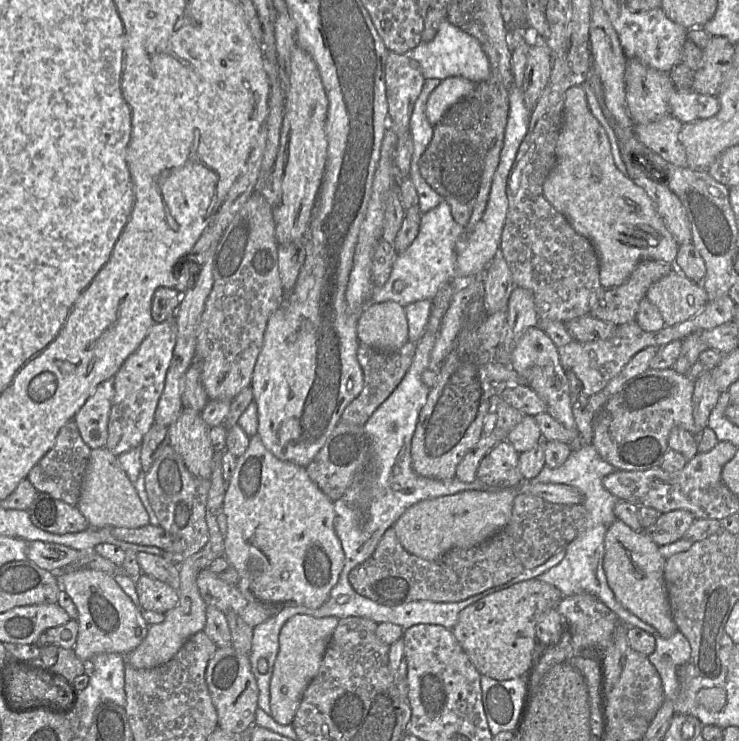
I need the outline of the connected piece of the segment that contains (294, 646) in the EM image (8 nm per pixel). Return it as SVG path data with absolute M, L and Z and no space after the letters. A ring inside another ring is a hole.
M298 614L291 617L281 628L279 652L270 682L271 716L281 725L291 725L303 694L319 672L322 659L339 618L317 618Z

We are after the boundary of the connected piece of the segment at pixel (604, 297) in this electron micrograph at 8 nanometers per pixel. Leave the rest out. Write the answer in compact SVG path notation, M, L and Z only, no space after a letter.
M641 261L623 284L603 290L589 314L616 326L634 322L640 301L651 285L675 269L674 264L666 262Z

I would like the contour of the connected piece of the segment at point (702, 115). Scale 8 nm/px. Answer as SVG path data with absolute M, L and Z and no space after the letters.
M675 90L669 98L669 113L683 124L713 117L718 111L717 96Z

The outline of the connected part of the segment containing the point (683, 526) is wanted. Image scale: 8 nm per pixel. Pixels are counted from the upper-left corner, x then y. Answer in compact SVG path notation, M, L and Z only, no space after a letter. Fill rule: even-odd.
M674 510L661 514L659 519L643 533L659 547L681 539L695 517L687 510Z

